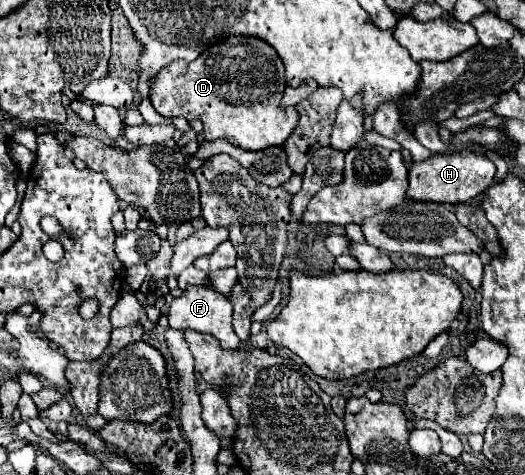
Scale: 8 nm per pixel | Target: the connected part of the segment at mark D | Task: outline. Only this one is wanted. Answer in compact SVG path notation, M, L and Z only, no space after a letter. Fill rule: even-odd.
M230 36L210 46L210 50L204 50L194 62L174 60L170 66L162 68L152 86L150 102L156 108L156 112L166 118L182 116L186 120L192 120L192 118L202 120L204 138L208 142L216 138L224 138L242 150L256 152L256 150L266 150L270 146L282 146L298 124L296 108L280 106L284 88L286 88L284 64L270 44L262 42L260 38Z

